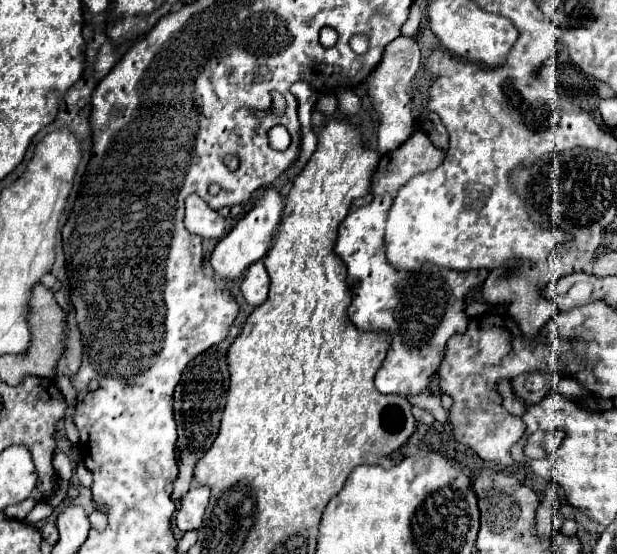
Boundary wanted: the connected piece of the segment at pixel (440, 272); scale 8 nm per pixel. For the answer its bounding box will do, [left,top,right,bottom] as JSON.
[335,131,487,395]

